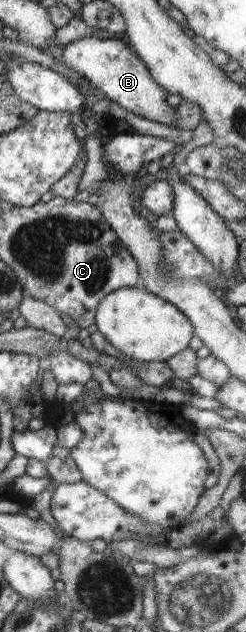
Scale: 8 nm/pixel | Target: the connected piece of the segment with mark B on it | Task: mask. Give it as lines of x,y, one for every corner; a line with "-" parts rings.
94,36
78,39
64,47
60,61
84,76
98,91
104,92
108,100
128,112
161,124
174,126
176,123
176,108
166,102
167,91
152,79
150,70
136,56
124,37
98,39

